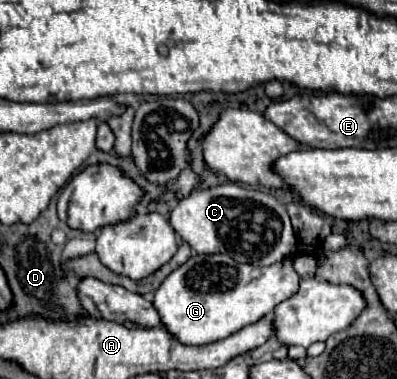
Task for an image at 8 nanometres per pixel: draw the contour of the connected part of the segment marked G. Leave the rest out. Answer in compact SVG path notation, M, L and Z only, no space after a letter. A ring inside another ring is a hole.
M195 255L185 265L177 267L173 273L165 277L165 281L155 291L153 305L157 307L163 327L171 335L175 335L185 345L205 345L219 339L225 339L237 331L241 331L245 325L257 323L265 315L273 313L273 309L289 299L293 293L297 293L297 285L301 283L299 273L293 269L293 259L285 259L279 263L273 263L269 267L255 267L255 265L241 265L235 263L231 257L225 255Z

